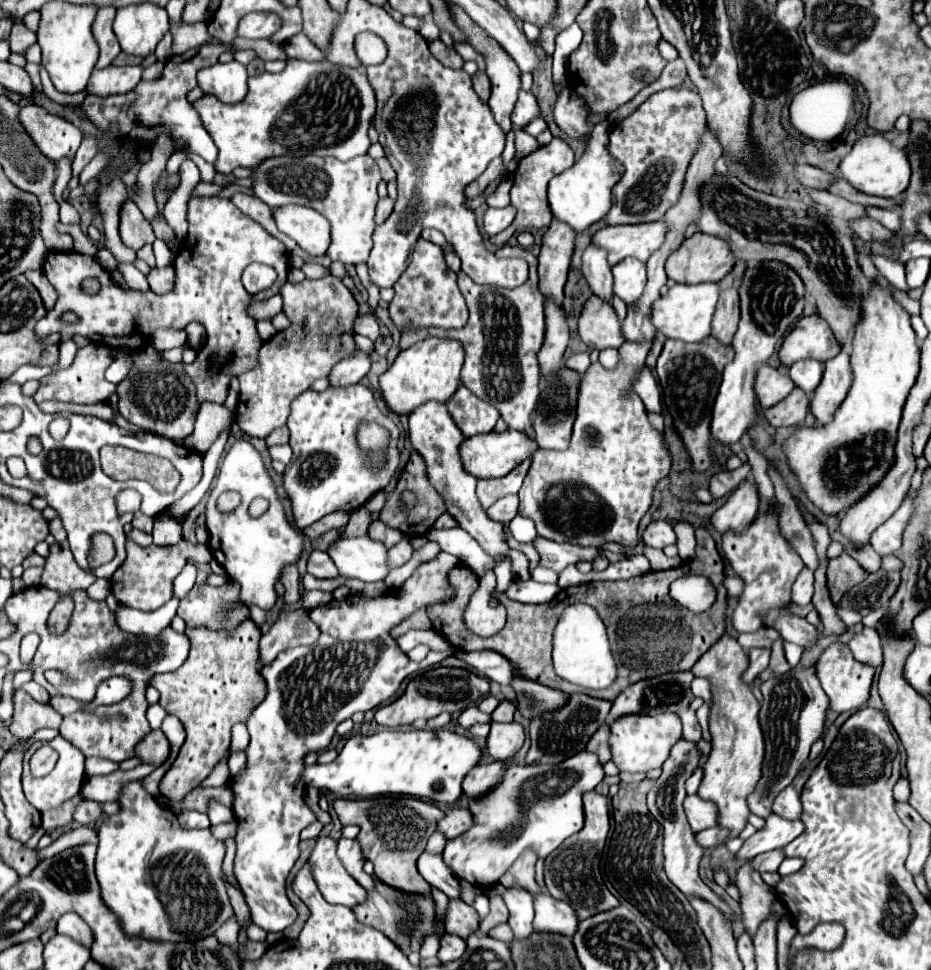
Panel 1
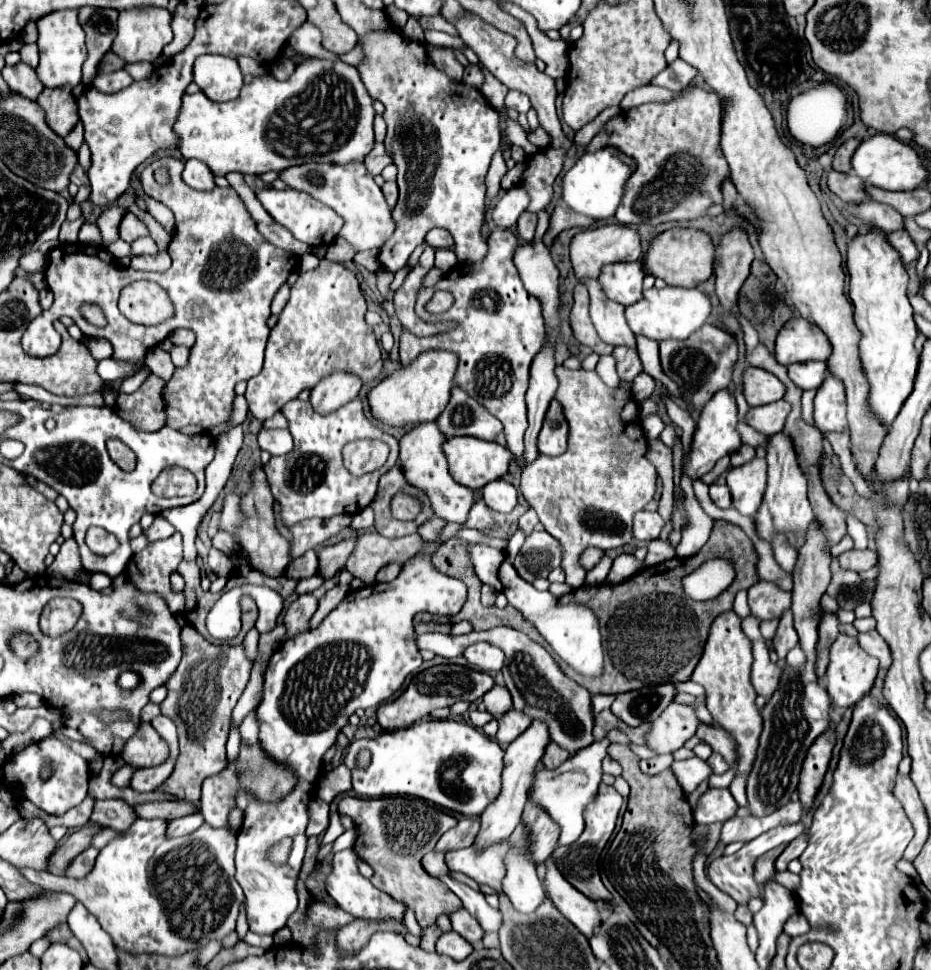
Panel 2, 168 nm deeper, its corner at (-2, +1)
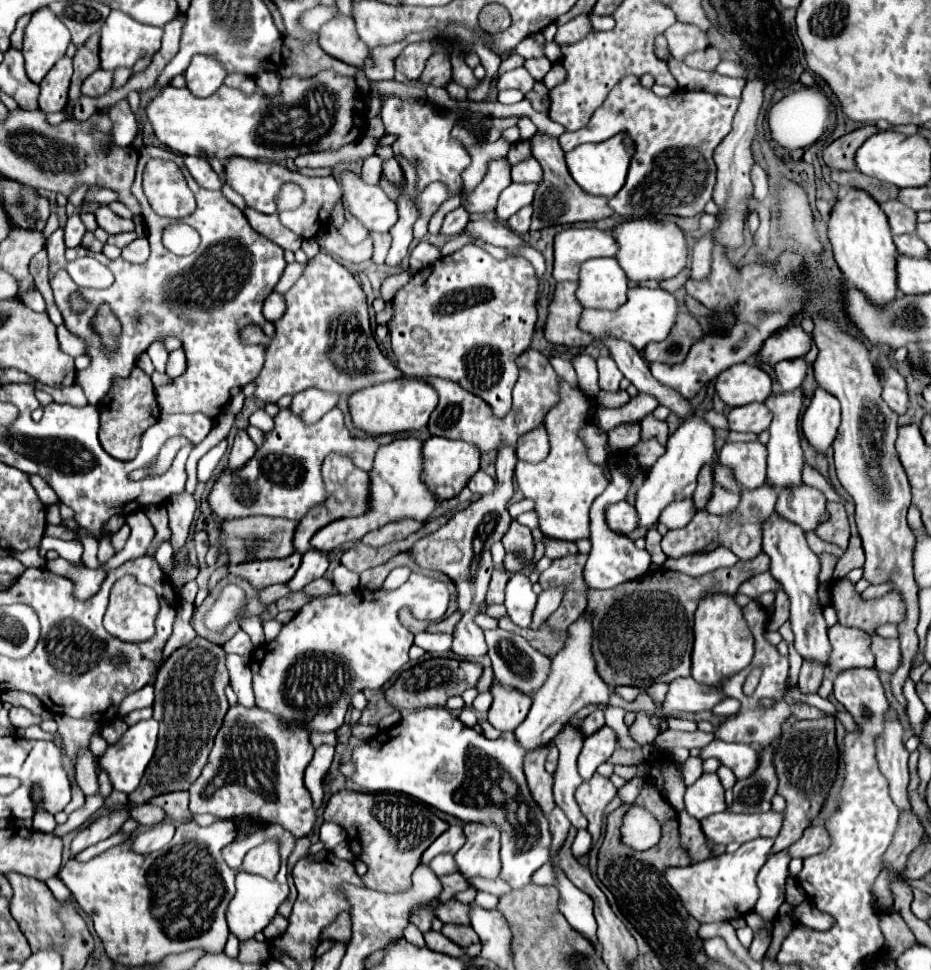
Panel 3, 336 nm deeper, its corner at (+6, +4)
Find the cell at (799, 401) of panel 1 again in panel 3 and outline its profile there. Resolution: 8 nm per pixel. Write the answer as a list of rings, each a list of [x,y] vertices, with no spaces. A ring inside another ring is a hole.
[[[750,403],[750,405],[734,407],[728,413],[728,421],[730,421],[732,431],[762,433],[764,429],[768,429],[772,421],[772,413],[764,403]]]

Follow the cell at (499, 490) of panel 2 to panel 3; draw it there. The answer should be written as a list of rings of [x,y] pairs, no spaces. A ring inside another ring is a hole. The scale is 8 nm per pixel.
[[[478,471],[474,477],[472,477],[472,481],[468,483],[468,489],[474,493],[474,495],[488,495],[488,493],[492,493],[494,491],[494,485],[496,485],[496,481],[488,475],[488,473],[484,473],[484,471]]]

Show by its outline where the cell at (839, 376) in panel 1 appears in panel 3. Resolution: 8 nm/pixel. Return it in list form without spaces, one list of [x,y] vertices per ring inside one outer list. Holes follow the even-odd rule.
[[[818,387],[804,417],[802,417],[802,431],[810,445],[818,451],[826,451],[838,431],[840,425],[840,403],[838,399],[828,393],[826,389]]]

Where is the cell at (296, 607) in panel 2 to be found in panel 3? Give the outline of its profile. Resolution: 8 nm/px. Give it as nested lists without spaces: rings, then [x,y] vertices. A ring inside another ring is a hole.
[[[316,579],[316,581],[308,583],[308,585],[306,585],[302,591],[304,591],[304,595],[312,597],[312,595],[324,595],[324,593],[332,593],[332,591],[334,591],[334,587],[332,587],[332,583],[330,583],[330,581],[326,581],[326,579]]]

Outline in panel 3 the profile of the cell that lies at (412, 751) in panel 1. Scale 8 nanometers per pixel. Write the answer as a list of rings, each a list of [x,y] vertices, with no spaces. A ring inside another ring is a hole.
[[[434,707],[434,709],[410,711],[408,715],[404,715],[404,719],[398,725],[356,745],[352,749],[354,775],[348,779],[366,793],[378,793],[378,791],[406,793],[410,797],[416,797],[432,805],[438,811],[454,815],[464,823],[468,821],[476,821],[484,825],[498,823],[502,833],[500,879],[504,879],[512,889],[524,889],[528,883],[532,883],[530,879],[532,873],[548,861],[550,831],[548,831],[548,819],[542,815],[540,807],[536,807],[528,791],[524,771],[522,771],[522,759],[524,759],[524,751],[516,747],[514,733],[510,731],[502,733],[498,739],[492,741],[492,739],[486,739],[476,729],[460,723],[460,719],[454,717],[448,709]]]

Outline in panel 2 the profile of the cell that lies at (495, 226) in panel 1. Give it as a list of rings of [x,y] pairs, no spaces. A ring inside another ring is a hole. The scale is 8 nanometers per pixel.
[[[520,186],[510,188],[504,192],[504,196],[498,200],[492,218],[500,228],[512,228],[516,226],[518,216],[528,208],[528,192],[520,190]]]

